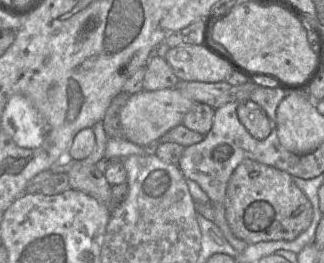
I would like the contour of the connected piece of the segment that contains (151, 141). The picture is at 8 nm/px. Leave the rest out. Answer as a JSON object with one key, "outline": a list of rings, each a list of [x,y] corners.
{"outline":[[[177,88],[143,90],[131,95],[119,113],[125,139],[141,147],[153,147],[166,132],[182,124],[184,116],[194,103],[197,102],[184,96]]]}

